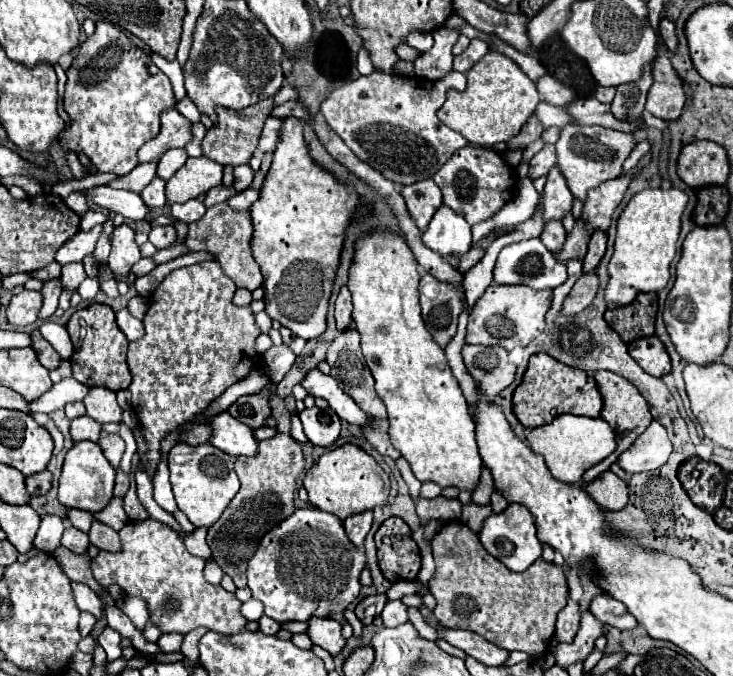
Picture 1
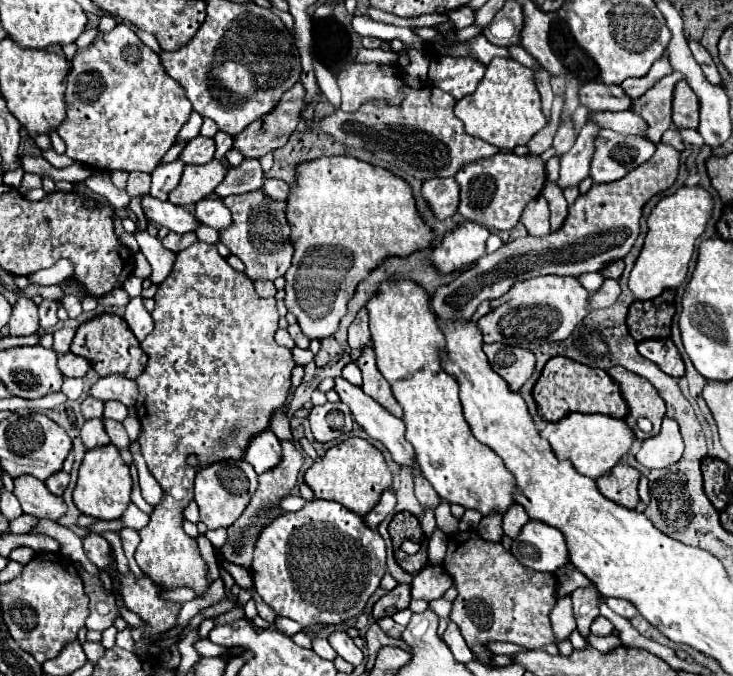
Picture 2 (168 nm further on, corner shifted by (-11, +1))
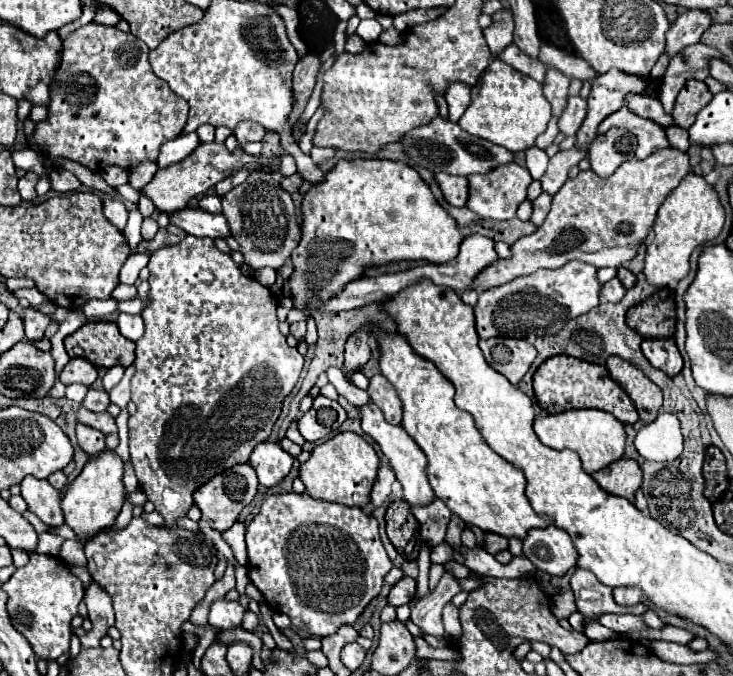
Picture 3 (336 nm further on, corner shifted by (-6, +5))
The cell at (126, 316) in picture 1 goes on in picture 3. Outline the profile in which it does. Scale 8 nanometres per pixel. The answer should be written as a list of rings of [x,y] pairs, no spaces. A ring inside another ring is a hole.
[[[120,313],[118,317],[118,329],[120,333],[130,339],[130,341],[138,341],[142,335],[144,335],[144,321],[140,315],[126,315],[126,313]]]

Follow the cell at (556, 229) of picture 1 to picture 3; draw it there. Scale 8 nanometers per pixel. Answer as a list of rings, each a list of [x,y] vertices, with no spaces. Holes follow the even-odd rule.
[[[542,193],[538,199],[532,201],[534,211],[532,211],[530,221],[532,221],[534,225],[542,225],[542,223],[544,223],[544,219],[546,219],[546,215],[548,215],[548,211],[550,211],[550,203],[552,203],[552,197],[550,197],[548,193]]]

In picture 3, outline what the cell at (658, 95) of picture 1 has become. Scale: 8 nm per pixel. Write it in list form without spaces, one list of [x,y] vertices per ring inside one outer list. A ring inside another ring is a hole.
[[[696,79],[686,81],[684,89],[678,93],[676,103],[674,103],[674,111],[672,111],[674,123],[678,127],[688,129],[694,123],[698,111],[702,107],[706,107],[706,103],[710,103],[710,99],[712,99],[712,93],[708,91],[704,81],[696,81]]]

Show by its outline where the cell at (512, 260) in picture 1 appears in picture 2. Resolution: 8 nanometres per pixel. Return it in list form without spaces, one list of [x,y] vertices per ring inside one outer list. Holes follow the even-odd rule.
[[[585,273],[585,275],[579,275],[577,279],[579,279],[579,283],[581,283],[587,291],[591,291],[591,293],[597,291],[597,287],[605,281],[599,273]]]

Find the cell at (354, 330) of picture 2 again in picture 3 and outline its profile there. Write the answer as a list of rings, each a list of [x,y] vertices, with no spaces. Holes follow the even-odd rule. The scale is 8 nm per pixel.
[[[358,331],[356,335],[352,335],[348,341],[346,341],[346,353],[344,353],[344,365],[342,365],[342,371],[344,371],[344,377],[348,381],[350,375],[354,371],[360,371],[370,359],[370,347],[368,347],[368,335],[364,331]]]

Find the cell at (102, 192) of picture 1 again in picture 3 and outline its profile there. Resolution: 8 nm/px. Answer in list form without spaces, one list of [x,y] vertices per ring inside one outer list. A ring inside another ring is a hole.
[[[182,209],[176,213],[170,213],[170,223],[194,237],[226,239],[232,235],[224,215],[214,215],[202,209]]]

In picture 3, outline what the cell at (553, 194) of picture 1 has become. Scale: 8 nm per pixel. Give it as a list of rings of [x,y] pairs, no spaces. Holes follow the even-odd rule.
[[[610,69],[592,81],[592,91],[588,97],[588,115],[578,131],[576,147],[588,145],[596,137],[596,129],[604,117],[626,105],[628,93],[644,93],[646,77],[630,75],[618,69]]]

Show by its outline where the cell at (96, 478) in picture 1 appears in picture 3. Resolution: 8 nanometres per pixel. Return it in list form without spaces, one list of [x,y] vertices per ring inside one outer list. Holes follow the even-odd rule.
[[[102,451],[102,455],[92,457],[82,473],[70,483],[68,491],[62,497],[62,511],[64,511],[64,523],[78,535],[80,543],[86,543],[100,531],[112,527],[116,523],[116,517],[124,503],[124,483],[122,483],[124,463],[114,451]]]

